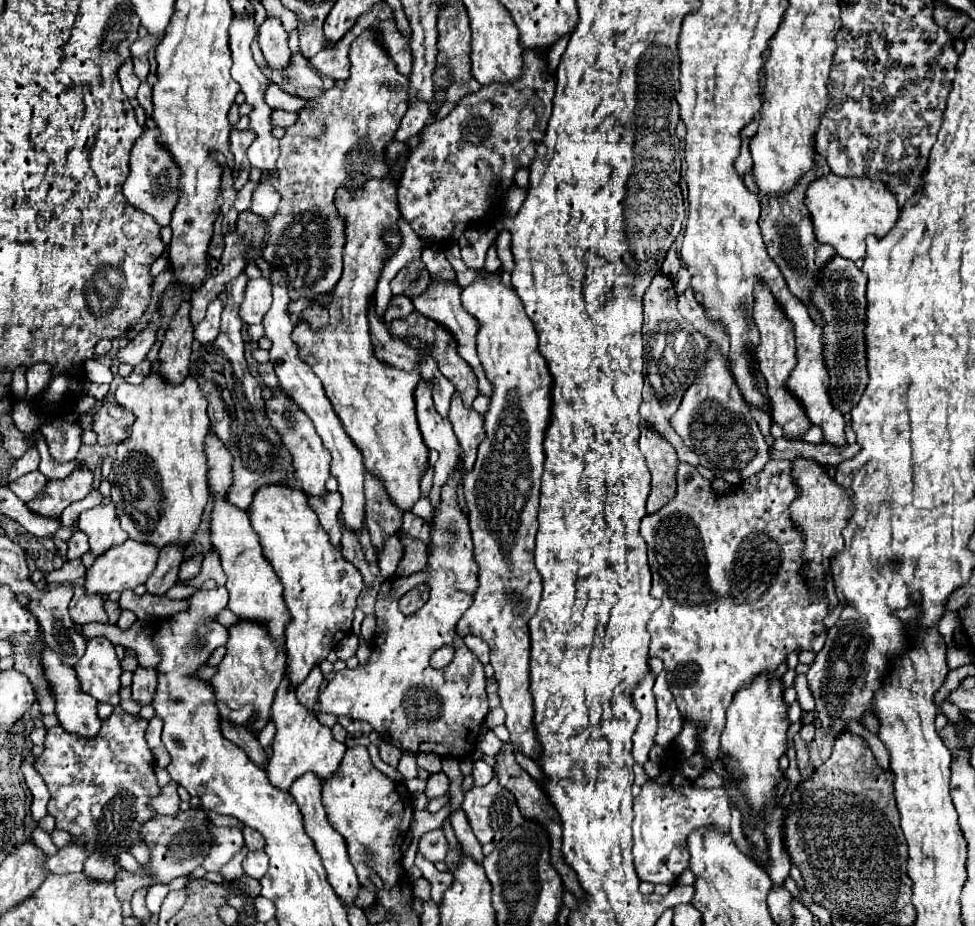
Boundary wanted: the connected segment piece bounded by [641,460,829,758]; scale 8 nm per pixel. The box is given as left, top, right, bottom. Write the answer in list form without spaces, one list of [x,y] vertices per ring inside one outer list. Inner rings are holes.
[[[771,460],[769,466],[765,466],[765,470],[753,474],[751,478],[747,478],[747,488],[745,490],[737,490],[737,492],[729,492],[727,496],[715,494],[711,490],[711,482],[707,482],[695,466],[691,464],[679,464],[677,466],[677,496],[663,506],[657,514],[645,516],[641,522],[641,536],[647,542],[649,548],[649,566],[651,566],[651,574],[653,574],[653,588],[651,594],[661,600],[661,606],[653,612],[651,620],[649,620],[649,634],[651,634],[651,644],[649,644],[649,656],[659,656],[665,662],[665,670],[669,672],[669,688],[673,690],[675,702],[681,710],[681,714],[685,718],[689,718],[695,726],[703,726],[703,740],[701,740],[701,748],[703,754],[707,758],[717,758],[719,756],[719,736],[721,730],[725,726],[725,710],[729,708],[729,702],[733,700],[733,694],[741,688],[741,686],[749,686],[749,682],[753,682],[753,678],[761,672],[775,672],[777,666],[781,662],[785,662],[787,654],[801,648],[801,650],[811,650],[811,652],[819,652],[825,644],[827,638],[827,630],[823,626],[823,618],[829,610],[829,600],[823,592],[815,594],[809,584],[803,578],[803,570],[805,570],[805,558],[803,558],[803,534],[799,530],[799,526],[793,524],[791,514],[789,514],[789,506],[791,502],[799,496],[799,488],[791,478],[791,462],[789,460]]]

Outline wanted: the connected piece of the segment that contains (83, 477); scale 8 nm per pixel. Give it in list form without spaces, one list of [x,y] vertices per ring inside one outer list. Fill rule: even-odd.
[[[77,468],[65,480],[49,480],[45,492],[27,502],[27,508],[45,518],[59,518],[71,502],[83,500],[91,492],[91,480],[93,474],[87,468]]]

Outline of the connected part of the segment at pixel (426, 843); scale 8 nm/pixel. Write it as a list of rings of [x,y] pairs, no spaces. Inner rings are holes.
[[[441,828],[423,834],[423,838],[419,840],[419,854],[431,858],[431,862],[445,860],[447,850],[449,850],[449,846],[447,846],[447,840],[445,840]]]

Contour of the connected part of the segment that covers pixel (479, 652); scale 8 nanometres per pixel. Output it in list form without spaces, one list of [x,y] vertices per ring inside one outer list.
[[[467,636],[467,638],[463,638],[463,640],[465,640],[467,648],[469,648],[483,664],[489,662],[489,646],[487,646],[479,636]]]

